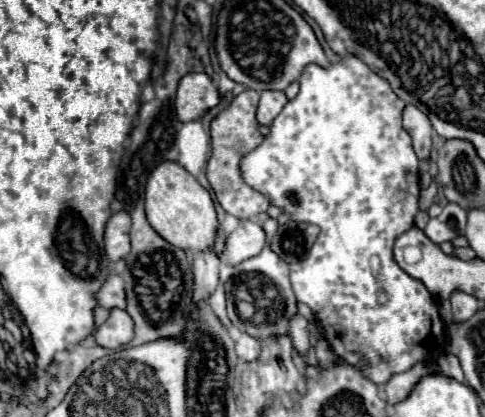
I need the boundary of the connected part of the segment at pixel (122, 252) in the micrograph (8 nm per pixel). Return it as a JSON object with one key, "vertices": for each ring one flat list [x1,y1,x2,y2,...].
{"vertices":[[119,211,109,219,105,229,105,251,111,261,125,259,127,253,131,251,129,227,131,227,131,215,127,211]]}

